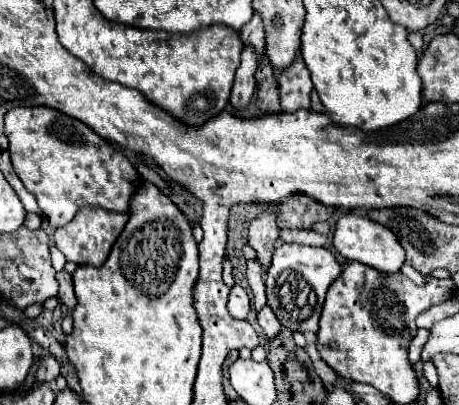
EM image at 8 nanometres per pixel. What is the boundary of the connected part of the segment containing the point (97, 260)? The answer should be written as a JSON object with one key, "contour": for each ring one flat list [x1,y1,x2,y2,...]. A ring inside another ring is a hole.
{"contour":[[80,209,80,213,76,213,76,217,68,225,56,229,54,241,56,241,56,247,64,253,68,261,76,265,100,267,108,259,112,245,124,231,126,223,128,223,126,213,108,213,104,209]]}

